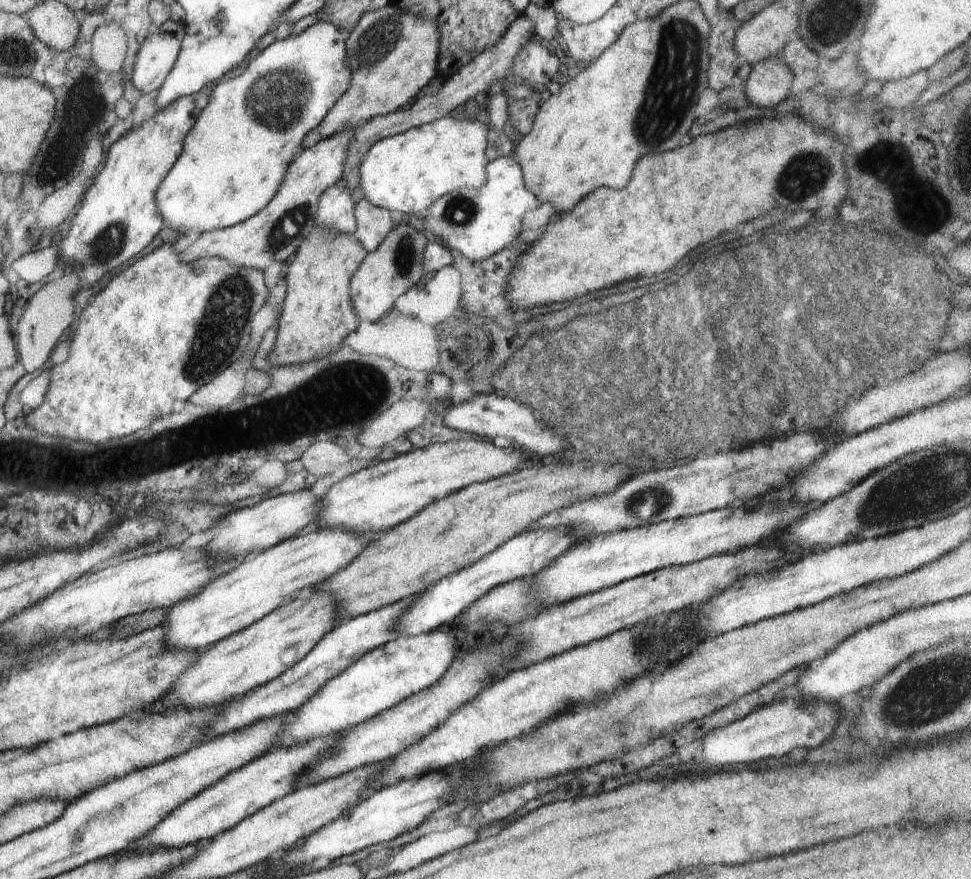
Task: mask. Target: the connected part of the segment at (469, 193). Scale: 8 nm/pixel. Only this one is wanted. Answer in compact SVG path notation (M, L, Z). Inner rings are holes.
M513 154L486 162L486 184L478 189L466 187L450 190L426 208L424 222L429 231L449 249L454 249L472 262L486 260L508 247L518 238L522 218L529 210L541 205L530 190L526 190L522 170Z

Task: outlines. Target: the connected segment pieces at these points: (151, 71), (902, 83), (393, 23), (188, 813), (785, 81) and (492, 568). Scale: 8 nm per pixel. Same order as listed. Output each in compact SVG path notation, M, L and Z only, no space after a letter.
M172 19L158 28L150 29L136 54L136 62L132 68L131 81L137 90L146 94L162 86L178 58L184 32L185 24Z
M920 71L895 81L885 82L879 94L878 104L890 108L913 108L921 92L929 88L928 80L927 71Z
M388 4L384 8L378 8L368 12L360 18L352 31L348 31L346 38L346 66L350 70L350 88L344 90L344 94L336 100L336 104L316 128L308 130L302 149L318 144L326 138L332 138L334 134L340 134L347 129L357 129L376 116L384 116L406 106L415 96L427 86L433 78L437 78L436 62L440 54L440 30L438 22L430 16L414 16L398 6Z
M337 734L326 738L314 738L302 744L271 750L253 762L248 762L242 768L226 774L214 786L202 790L200 794L192 796L190 800L174 808L152 832L148 832L146 837L129 846L126 851L144 847L175 849L213 839L224 830L236 826L244 818L272 804L274 800L281 800L286 794L295 792L298 789L298 782L308 773L308 768L316 766L326 756L326 752L330 752L336 746L338 738L340 735Z
M781 55L752 65L748 80L744 81L744 94L750 104L761 113L772 111L790 94L794 75L782 62Z
M538 527L516 535L474 564L448 575L435 585L416 594L417 600L400 617L399 634L416 636L436 630L442 624L452 624L464 612L465 608L483 597L491 588L510 581L532 579L541 570L556 562L567 550L575 547L582 538L584 536L578 538L564 527L549 529Z

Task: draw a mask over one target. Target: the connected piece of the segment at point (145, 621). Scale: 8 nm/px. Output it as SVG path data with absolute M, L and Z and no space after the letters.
M166 609L146 610L141 614L134 614L117 621L111 626L110 637L122 639L138 635L140 632L156 628L166 620Z

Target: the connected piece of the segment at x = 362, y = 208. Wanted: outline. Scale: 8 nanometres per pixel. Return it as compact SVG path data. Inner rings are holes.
M366 199L354 204L354 216L356 216L356 230L352 236L366 248L367 253L376 250L380 242L395 227L390 211L372 206Z

